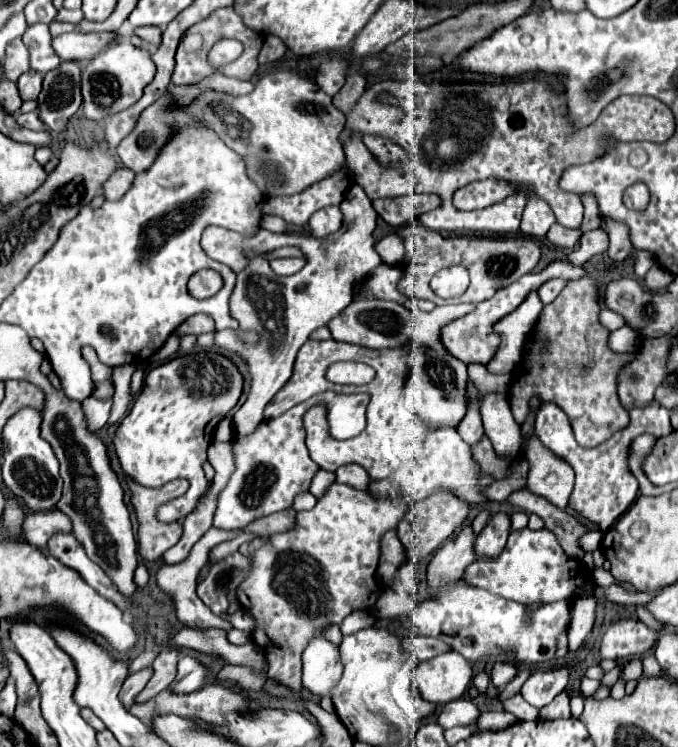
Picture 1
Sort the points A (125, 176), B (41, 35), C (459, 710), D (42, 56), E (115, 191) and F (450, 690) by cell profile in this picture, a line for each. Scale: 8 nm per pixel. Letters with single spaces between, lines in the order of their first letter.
A E
B D
C
F

